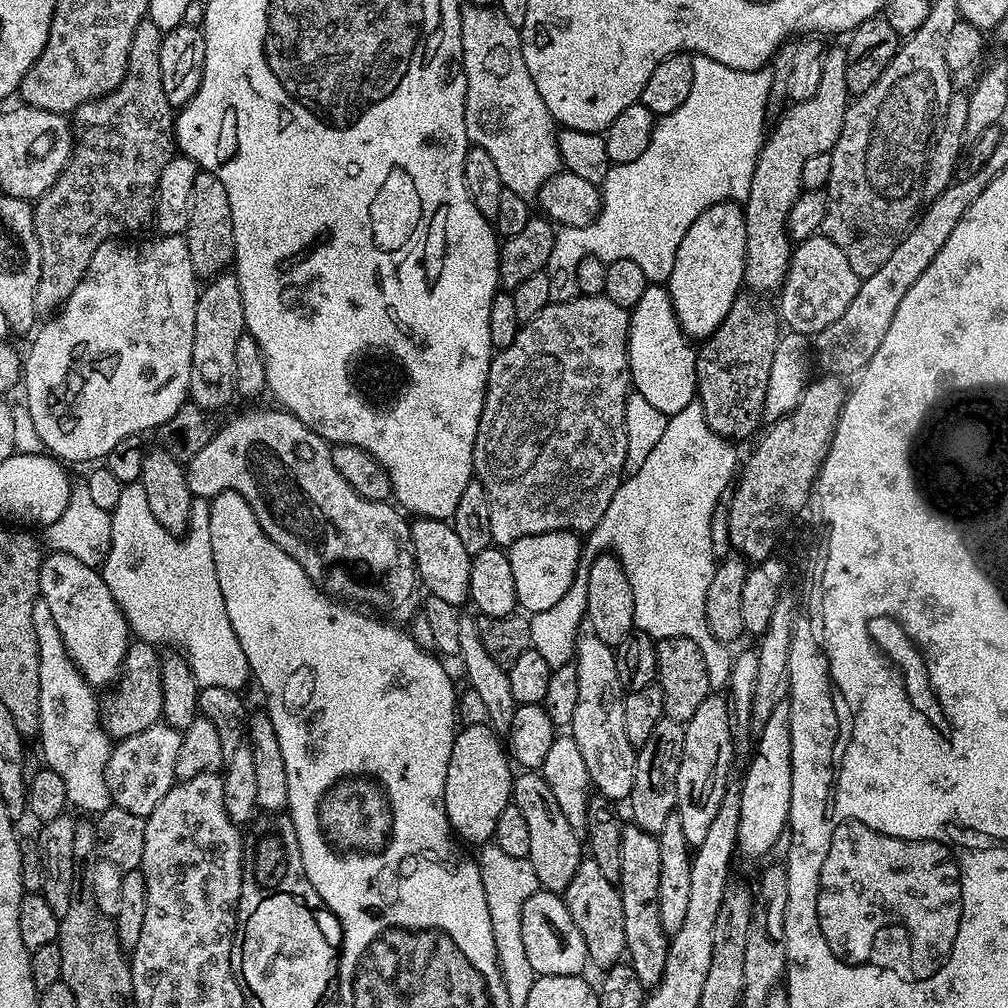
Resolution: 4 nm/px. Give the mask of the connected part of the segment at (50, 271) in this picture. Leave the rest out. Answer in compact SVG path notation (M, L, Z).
M146 18L134 30L134 38L130 42L130 54L128 55L128 65L126 66L124 81L117 86L115 92L107 92L106 95L99 96L97 100L86 102L82 106L78 106L75 110L72 159L69 160L68 165L62 170L62 174L54 182L54 186L50 186L50 190L46 190L46 194L42 194L39 200L35 201L32 209L32 213L34 214L34 230L38 238L40 257L42 258L42 266L38 274L38 290L34 290L34 310L36 311L37 317L51 317L64 307L64 303L70 298L70 294L74 294L74 286L78 286L78 282L82 282L84 271L90 266L90 258L94 254L94 250L98 250L98 246L102 246L102 242L117 239L121 235L120 228L129 228L132 231L129 233L132 234L139 233L136 231L147 220L149 223L153 219L156 211L156 187L158 186L158 178L162 178L162 170L166 170L166 162L171 160L174 155L174 110L170 106L170 102L166 102L166 94L162 91L160 47L163 41L164 37L160 28L154 26L154 22Z

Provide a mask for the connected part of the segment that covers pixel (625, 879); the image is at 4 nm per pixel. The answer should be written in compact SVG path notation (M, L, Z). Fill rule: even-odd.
M633 824L625 825L622 836L622 870L620 871L620 897L626 931L626 954L638 980L646 990L656 987L661 981L668 953L669 937L661 925L658 912L658 889L661 874L659 839L650 832L642 831Z

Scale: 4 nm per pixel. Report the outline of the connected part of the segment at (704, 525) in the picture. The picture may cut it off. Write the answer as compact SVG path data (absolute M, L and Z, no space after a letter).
M699 402L686 406L686 410L678 410L678 414L668 417L662 439L654 446L654 450L650 450L646 462L642 462L636 472L625 475L618 490L614 490L614 498L610 498L610 506L606 506L606 514L602 514L598 526L594 526L586 536L589 557L608 553L620 557L626 578L630 578L630 590L634 590L635 631L645 632L653 638L684 636L692 639L705 655L709 682L716 690L727 685L734 656L728 653L729 649L710 630L706 616L706 590L710 590L710 578L714 578L718 563L711 542L712 519L738 472L738 460L736 464L736 452L732 444L731 439L721 438L717 432L710 430Z

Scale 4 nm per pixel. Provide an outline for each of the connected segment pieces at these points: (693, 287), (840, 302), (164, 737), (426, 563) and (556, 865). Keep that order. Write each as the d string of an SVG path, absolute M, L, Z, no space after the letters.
M739 203L715 204L702 214L698 214L698 218L694 218L694 226L686 230L686 238L682 238L682 246L678 246L678 254L674 258L674 270L670 270L670 278L666 282L674 314L685 336L707 338L714 334L714 330L718 330L726 314L730 314L730 306L736 301L736 297L741 295L745 262L746 222L743 207Z
M817 234L799 241L792 249L792 261L788 263L788 273L784 285L778 289L780 304L778 316L787 327L794 332L800 332L809 338L816 333L826 330L830 322L838 322L858 294L861 276L854 274L850 261L830 238Z
M163 722L150 726L150 730L142 730L138 734L130 734L130 738L113 743L110 762L106 762L106 786L110 788L113 805L122 810L130 810L130 814L148 817L166 798L173 784L177 783L174 762L178 762L178 746L182 746L182 732L179 728L171 728Z
M429 516L413 519L410 527L416 574L423 591L434 598L442 598L442 602L447 604L467 605L470 600L468 591L473 553L468 552L466 546L462 546L462 538L458 538L456 529L448 520L435 520Z
M536 770L521 771L512 781L511 803L516 804L526 818L530 833L530 854L527 859L534 866L534 874L538 874L541 889L557 894L567 893L570 878L574 878L574 870L578 870L582 859L581 837L572 829L570 822L566 822L543 775Z

